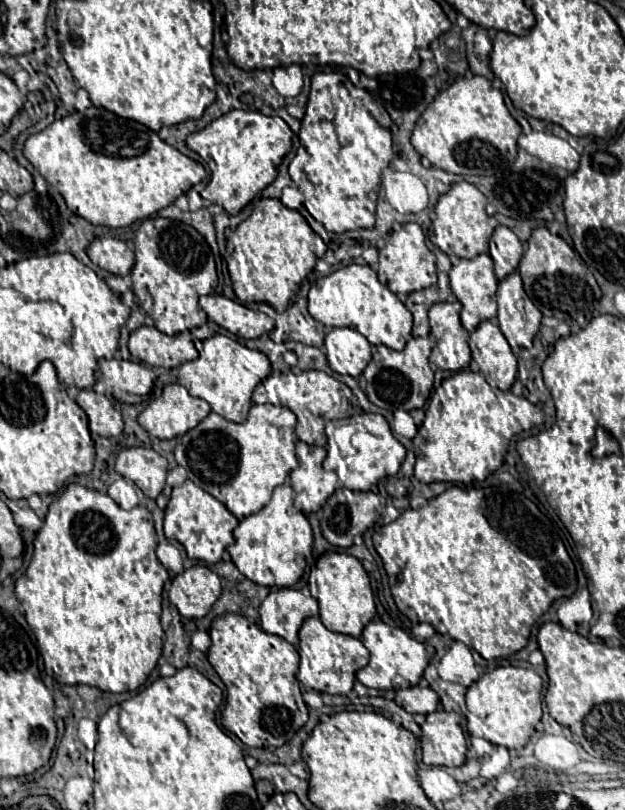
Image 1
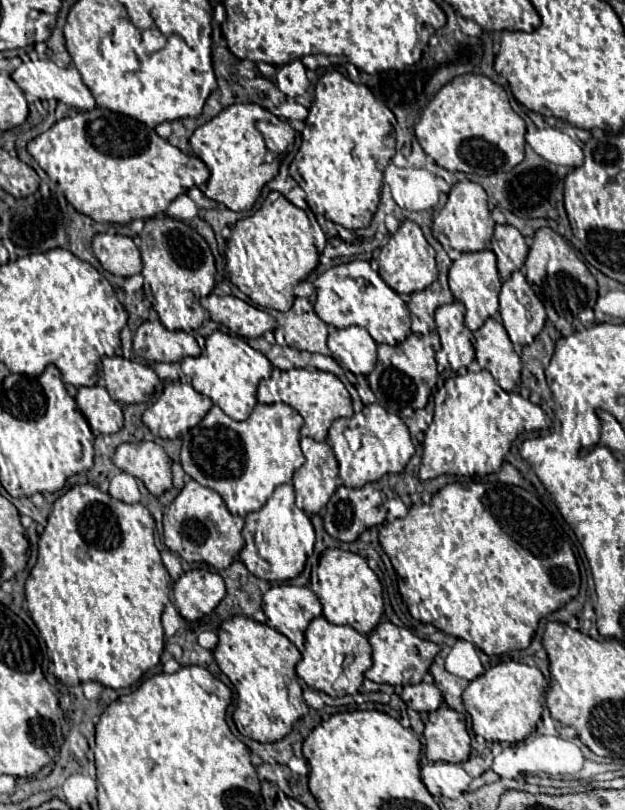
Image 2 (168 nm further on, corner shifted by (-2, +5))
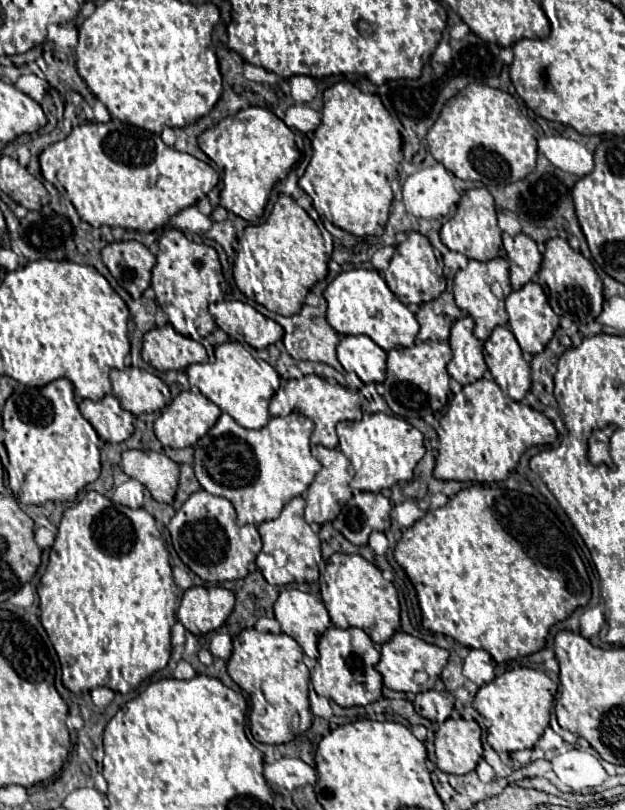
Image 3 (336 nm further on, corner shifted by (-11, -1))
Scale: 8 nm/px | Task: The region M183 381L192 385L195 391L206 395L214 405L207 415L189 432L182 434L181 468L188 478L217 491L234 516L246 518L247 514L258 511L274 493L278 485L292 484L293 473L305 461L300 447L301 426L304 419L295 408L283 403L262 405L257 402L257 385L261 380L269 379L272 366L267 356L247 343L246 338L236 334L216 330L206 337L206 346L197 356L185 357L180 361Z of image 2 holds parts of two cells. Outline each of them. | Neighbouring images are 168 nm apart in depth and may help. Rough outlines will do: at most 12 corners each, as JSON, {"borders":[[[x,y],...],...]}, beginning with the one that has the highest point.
{"borders":[[[220,330],[180,361],[183,381],[235,421],[258,405],[274,368]],[[213,405],[182,434],[181,468],[234,516],[258,511],[305,461],[304,419]]]}

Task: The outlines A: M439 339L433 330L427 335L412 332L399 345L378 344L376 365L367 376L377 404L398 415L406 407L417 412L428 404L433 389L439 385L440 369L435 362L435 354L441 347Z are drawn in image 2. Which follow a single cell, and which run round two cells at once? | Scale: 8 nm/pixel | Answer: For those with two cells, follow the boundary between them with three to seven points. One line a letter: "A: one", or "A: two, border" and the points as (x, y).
A: one

